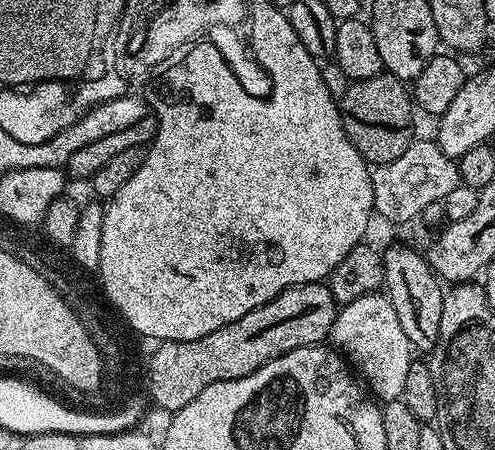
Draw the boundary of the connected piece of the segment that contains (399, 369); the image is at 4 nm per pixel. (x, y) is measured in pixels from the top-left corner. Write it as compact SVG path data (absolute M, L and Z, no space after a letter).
M378 292L344 303L337 311L331 342L347 359L348 365L360 375L374 399L382 403L400 399L403 383L407 380L407 372L415 360L415 354L388 296Z

